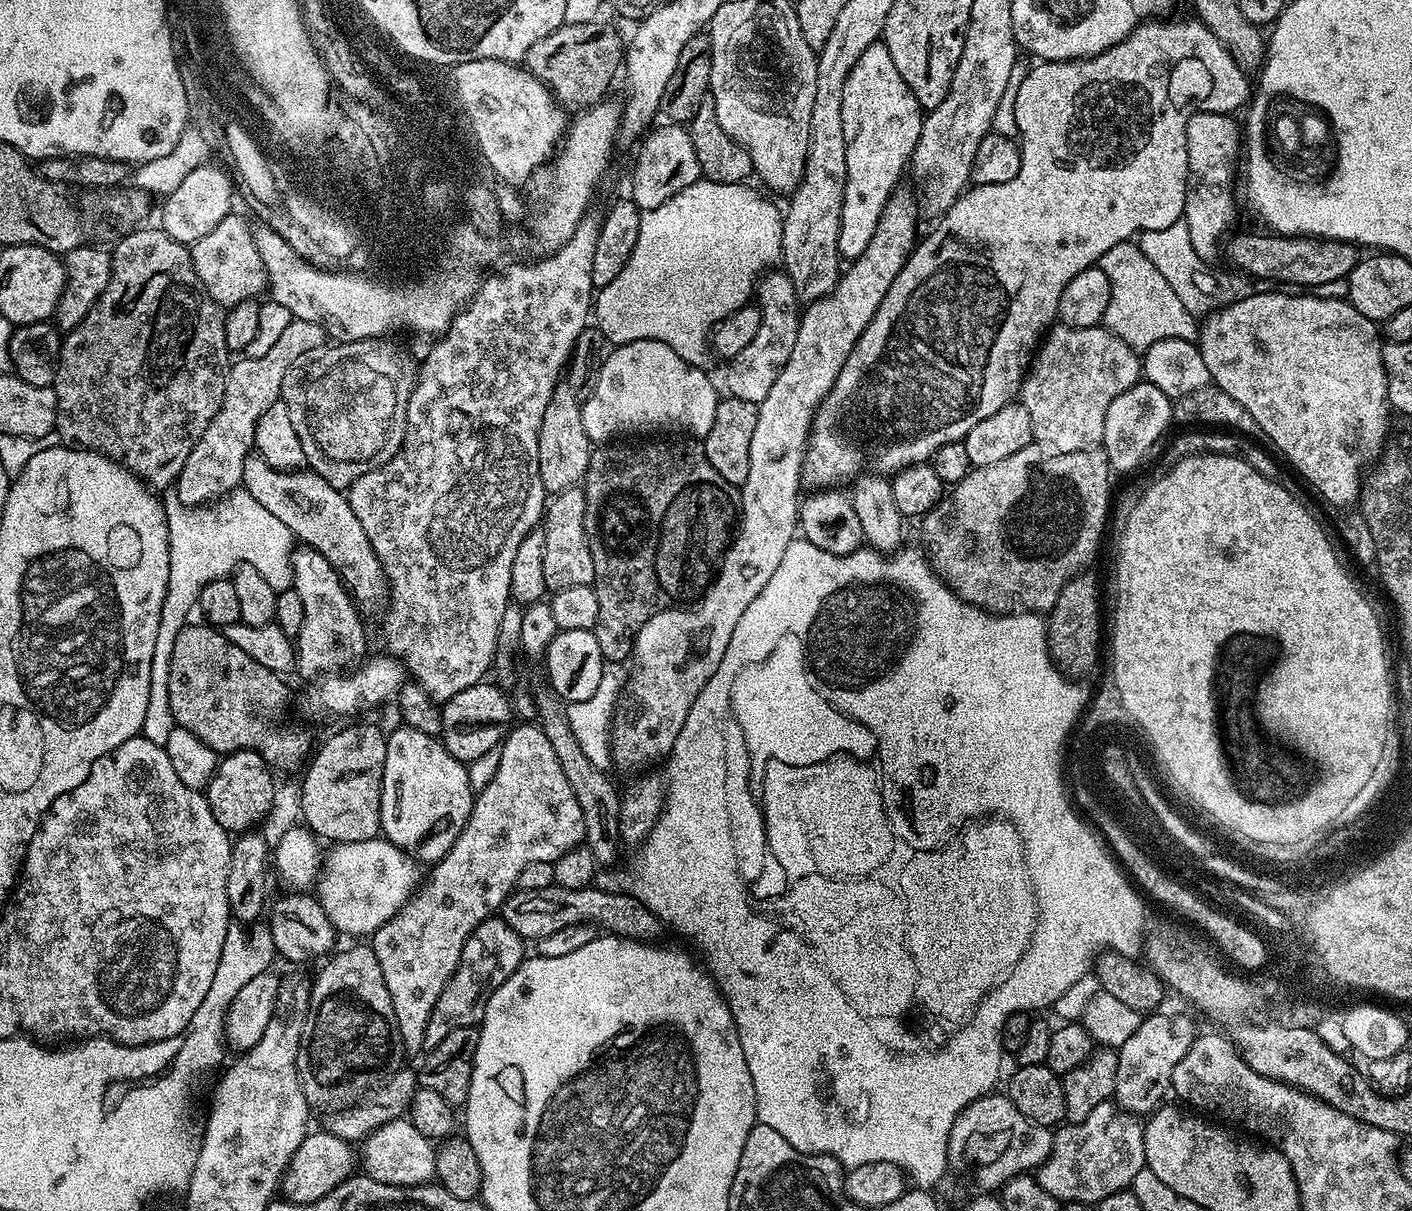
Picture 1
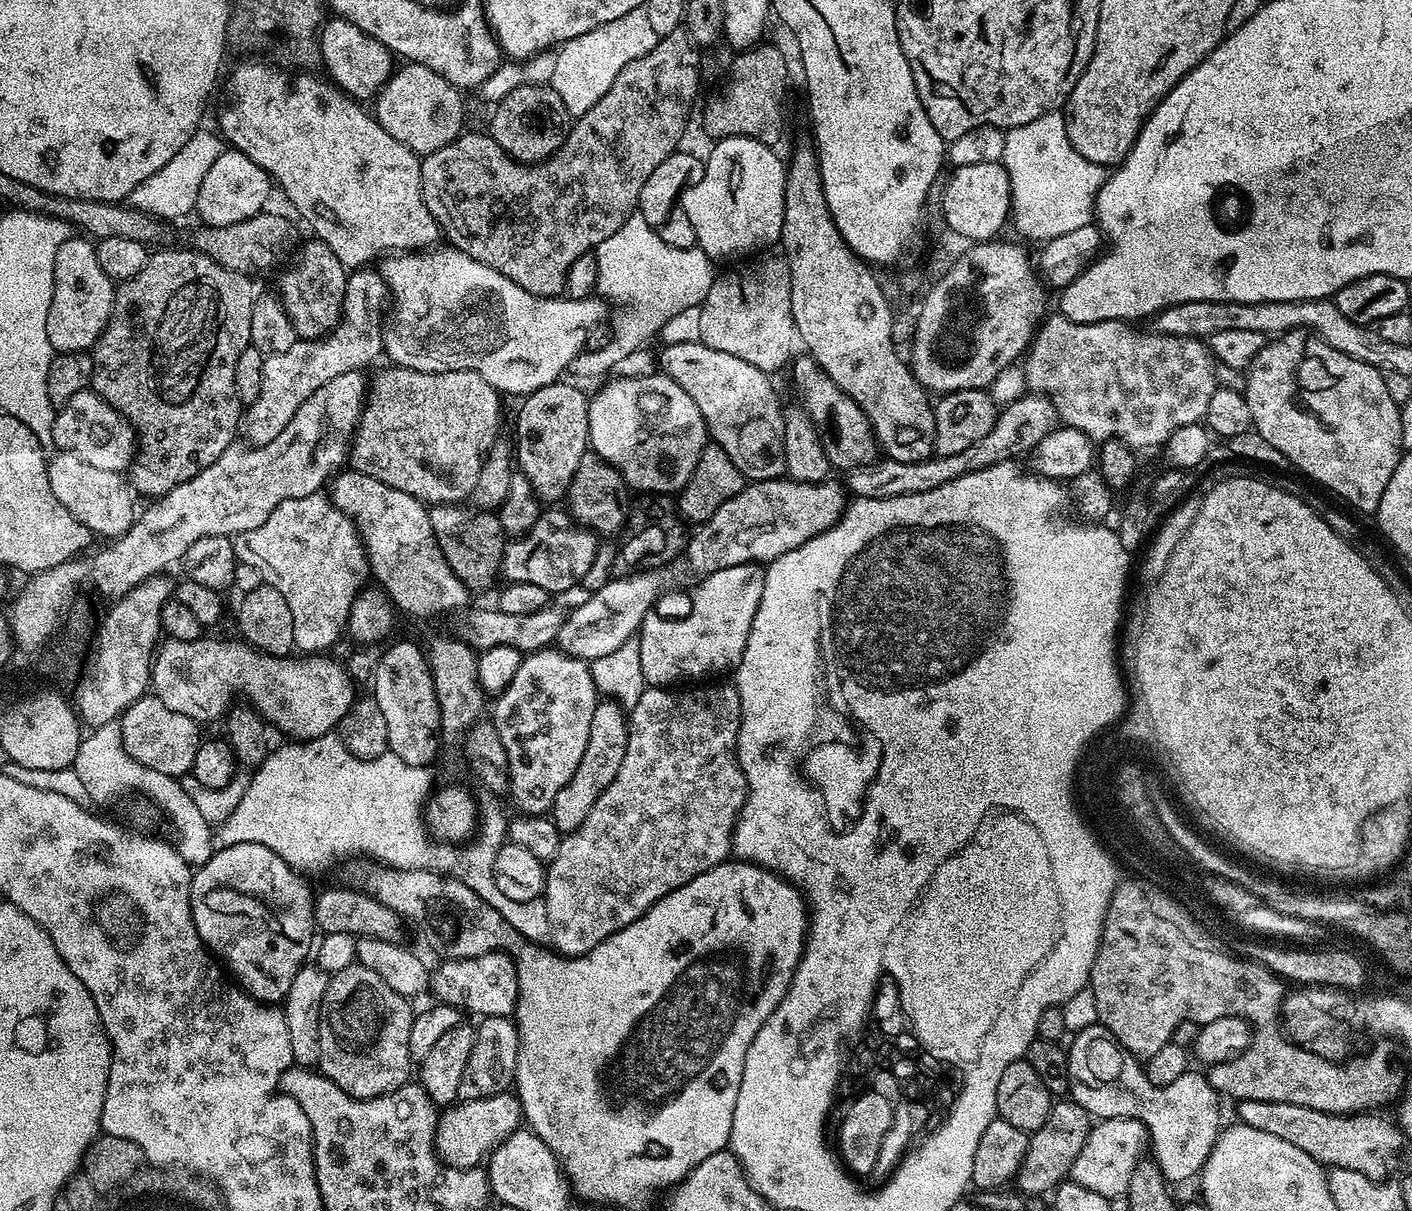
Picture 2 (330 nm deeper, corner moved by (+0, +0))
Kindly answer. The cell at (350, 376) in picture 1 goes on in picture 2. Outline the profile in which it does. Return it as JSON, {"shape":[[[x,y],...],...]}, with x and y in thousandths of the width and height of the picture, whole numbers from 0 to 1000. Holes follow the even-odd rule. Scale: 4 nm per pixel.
{"shape":[[[274,302],[262,314],[262,320],[259,324],[259,333],[256,338],[256,348],[253,350],[252,356],[248,364],[248,383],[250,387],[262,395],[268,395],[268,398],[273,398],[273,401],[279,401],[279,405],[285,405],[293,411],[300,413],[301,417],[319,417],[321,415],[326,415],[331,406],[334,407],[336,400],[340,398],[340,387],[341,377],[344,372],[349,369],[348,363],[354,353],[354,330],[355,325],[344,315],[338,307],[297,307],[283,302]]]}

